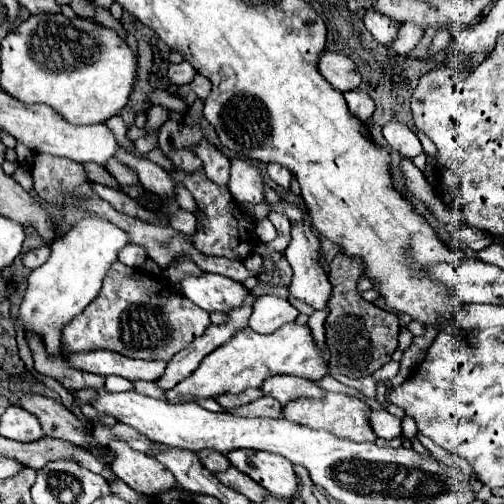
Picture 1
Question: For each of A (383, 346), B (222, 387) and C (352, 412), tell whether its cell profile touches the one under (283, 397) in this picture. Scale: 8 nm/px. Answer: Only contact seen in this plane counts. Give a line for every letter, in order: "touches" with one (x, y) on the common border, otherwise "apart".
A: apart
B: touches (286, 374)
C: touches (304, 396)

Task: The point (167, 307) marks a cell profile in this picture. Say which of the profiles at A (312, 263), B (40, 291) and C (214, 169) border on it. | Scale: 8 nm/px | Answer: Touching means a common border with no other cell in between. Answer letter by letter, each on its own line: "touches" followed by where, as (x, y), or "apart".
A: apart
B: touches (86, 307)
C: apart

